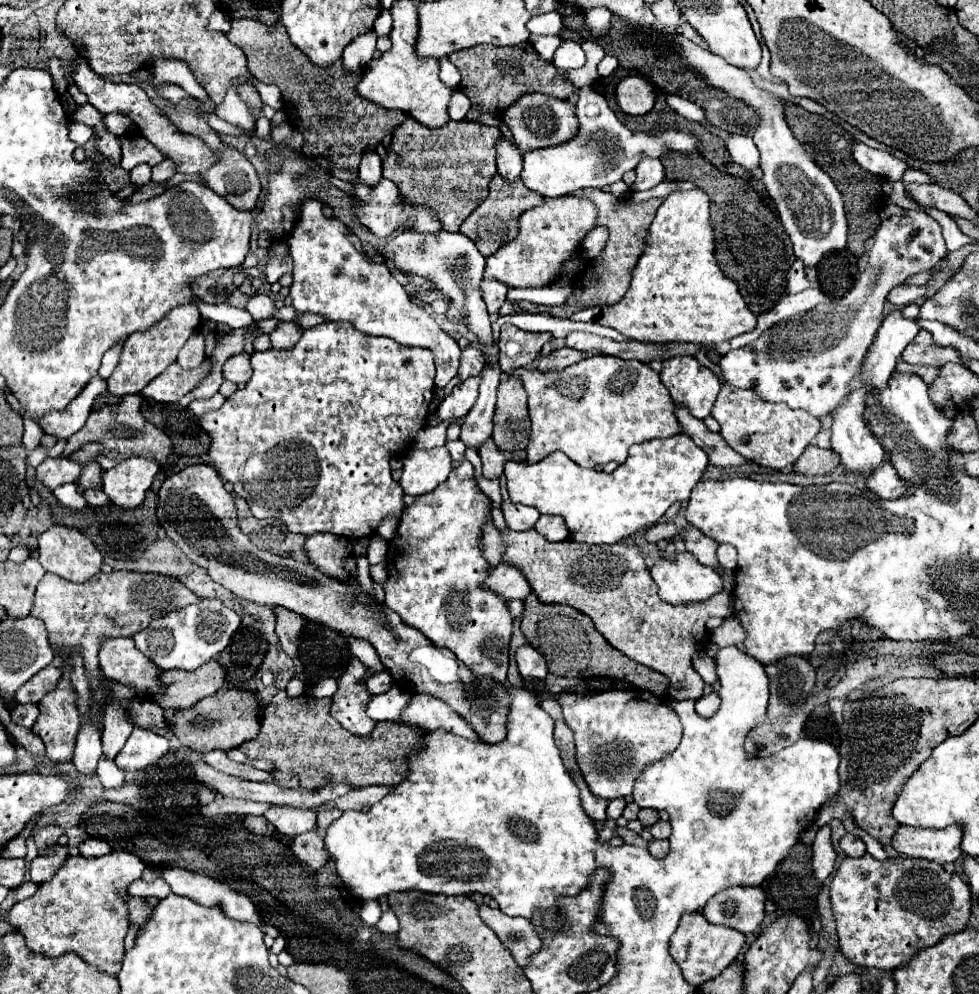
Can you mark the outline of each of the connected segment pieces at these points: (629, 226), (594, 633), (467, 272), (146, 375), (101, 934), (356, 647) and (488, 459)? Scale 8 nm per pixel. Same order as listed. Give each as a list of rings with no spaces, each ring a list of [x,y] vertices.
[[[582,188],[582,190],[572,192],[572,196],[586,198],[596,206],[596,210],[598,210],[596,226],[608,228],[608,240],[606,240],[604,250],[596,258],[586,262],[586,266],[574,278],[572,294],[568,296],[568,300],[564,304],[560,304],[560,306],[534,304],[536,312],[552,314],[558,318],[570,318],[574,312],[580,312],[584,308],[602,306],[602,304],[616,304],[622,300],[622,296],[626,294],[626,290],[630,286],[632,270],[634,270],[640,254],[644,252],[650,224],[656,216],[658,206],[664,202],[664,198],[650,198],[646,202],[630,202],[630,198],[616,198],[608,190],[600,190],[600,188]]]
[[[532,592],[524,600],[524,612],[522,612],[522,634],[526,636],[528,644],[536,648],[548,662],[548,670],[556,676],[566,678],[590,678],[590,676],[608,676],[618,680],[628,680],[636,688],[648,690],[656,696],[664,696],[668,688],[668,678],[652,668],[646,668],[630,658],[626,658],[620,650],[612,648],[604,636],[594,628],[594,622],[584,616],[582,612],[560,606],[560,604],[544,604],[538,600],[538,596]]]
[[[396,232],[392,240],[388,242],[388,260],[394,264],[398,272],[416,272],[418,276],[428,276],[428,280],[436,280],[436,286],[440,292],[450,296],[452,304],[460,308],[462,316],[466,318],[468,328],[478,336],[478,342],[482,348],[492,346],[492,328],[490,328],[490,314],[486,310],[486,304],[480,296],[480,280],[484,278],[484,266],[486,258],[478,252],[476,244],[464,236],[464,234],[448,234],[440,232],[436,240],[420,240],[416,232]]]
[[[182,304],[182,306],[172,308],[160,322],[156,322],[156,324],[150,326],[148,330],[130,334],[128,340],[124,342],[120,362],[118,362],[118,366],[114,368],[112,376],[108,378],[108,390],[110,390],[114,396],[138,394],[150,380],[154,380],[160,372],[164,372],[164,368],[166,368],[168,364],[176,362],[176,356],[178,356],[180,348],[186,344],[188,336],[198,330],[200,318],[202,318],[202,316],[200,316],[196,304]]]
[[[112,850],[98,858],[70,856],[68,864],[48,884],[40,884],[34,896],[18,902],[4,918],[26,936],[32,952],[42,952],[50,958],[76,952],[88,964],[116,976],[128,932],[128,886],[142,876],[144,868],[138,856],[124,850]]]
[[[348,640],[348,642],[352,656],[356,656],[370,672],[384,672],[380,658],[376,656],[376,650],[370,644],[360,644],[360,640]]]
[[[488,438],[482,446],[480,446],[480,458],[482,458],[482,474],[488,478],[488,480],[496,480],[500,478],[502,470],[504,470],[504,454],[496,448],[494,440]]]

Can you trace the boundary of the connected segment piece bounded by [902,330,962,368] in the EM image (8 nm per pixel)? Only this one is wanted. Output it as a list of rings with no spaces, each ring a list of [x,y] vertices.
[[[920,330],[918,336],[906,346],[906,350],[902,352],[904,362],[908,364],[918,364],[918,366],[944,366],[946,362],[958,362],[960,360],[960,352],[956,348],[944,348],[934,344],[932,334],[926,330]]]

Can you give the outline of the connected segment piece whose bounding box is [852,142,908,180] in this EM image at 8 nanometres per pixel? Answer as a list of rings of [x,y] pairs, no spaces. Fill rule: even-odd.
[[[856,142],[852,146],[852,156],[864,170],[868,170],[872,174],[882,174],[888,180],[900,180],[904,170],[908,168],[902,160],[894,158],[890,152],[874,150],[874,148],[868,148],[866,144],[860,144],[860,142]]]

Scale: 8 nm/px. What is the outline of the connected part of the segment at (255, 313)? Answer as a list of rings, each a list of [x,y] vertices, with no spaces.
[[[254,294],[248,304],[246,304],[246,310],[252,314],[254,320],[264,320],[264,318],[272,318],[272,312],[276,310],[274,306],[274,300],[266,294]]]

